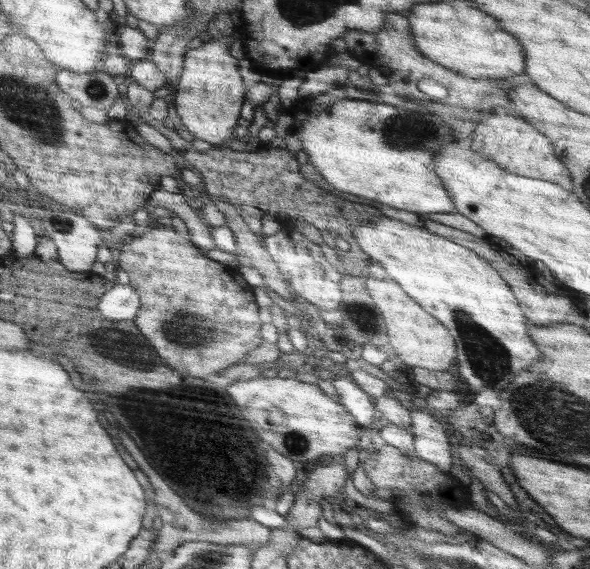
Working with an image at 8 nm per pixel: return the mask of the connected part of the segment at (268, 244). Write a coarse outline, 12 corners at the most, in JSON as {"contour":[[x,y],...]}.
{"contour":[[295,230],[262,241],[298,299],[342,308],[340,282],[319,245]]}

